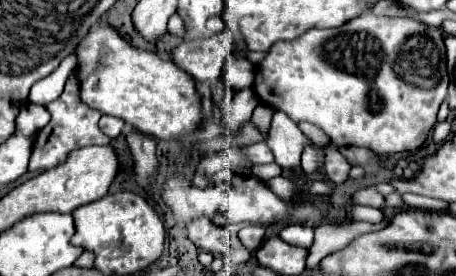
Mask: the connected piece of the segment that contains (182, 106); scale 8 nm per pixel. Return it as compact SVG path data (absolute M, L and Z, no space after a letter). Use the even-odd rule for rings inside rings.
M97 22L75 48L79 98L89 108L125 120L131 128L161 140L197 130L203 120L195 80L157 52L135 48L111 24Z

